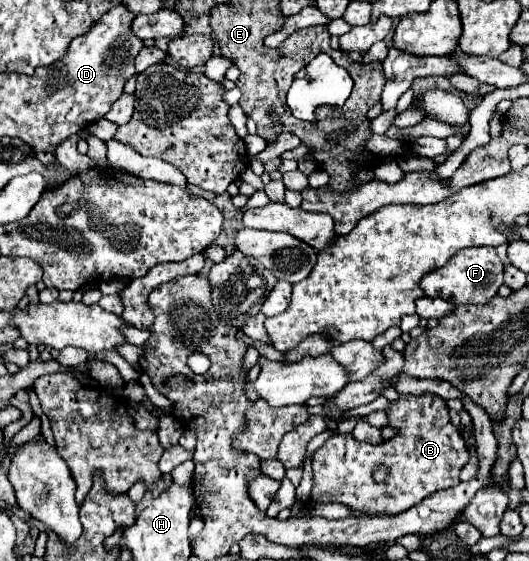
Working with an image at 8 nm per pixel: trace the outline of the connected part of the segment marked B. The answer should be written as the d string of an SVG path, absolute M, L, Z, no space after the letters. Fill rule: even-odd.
M403 395L399 401L395 401L391 405L391 409L387 411L389 415L389 425L395 427L399 431L399 435L391 441L383 441L379 445L369 445L369 443L359 443L355 441L351 435L333 435L325 441L325 445L321 449L315 451L313 455L313 501L335 501L335 503L343 503L349 505L355 511L365 511L371 515L395 515L395 513L403 513L405 509L417 505L419 501L425 499L425 495L431 495L435 491L441 489L449 489L461 483L459 473L465 467L467 459L469 459L469 451L465 447L463 435L459 433L459 429L451 423L449 417L449 409L445 407L445 401L441 397L435 395ZM385 467L387 469L387 477L383 483L375 483L373 481L373 471Z

